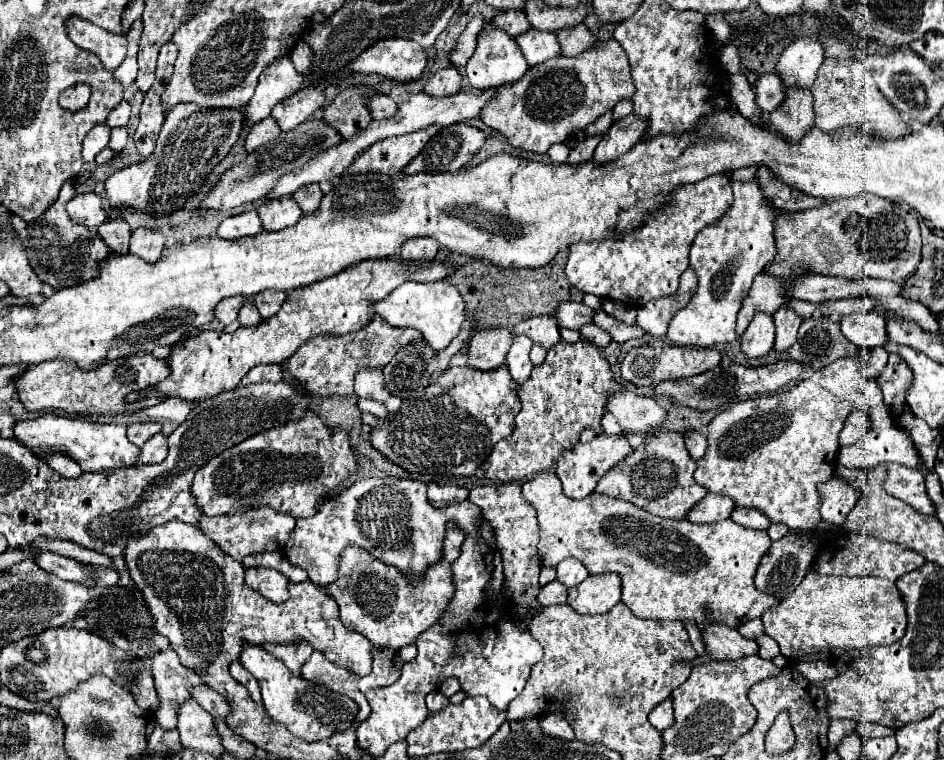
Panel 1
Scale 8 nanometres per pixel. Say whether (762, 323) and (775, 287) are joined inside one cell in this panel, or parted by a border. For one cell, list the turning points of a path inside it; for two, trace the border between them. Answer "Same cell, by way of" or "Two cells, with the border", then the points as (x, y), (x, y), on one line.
Two cells, with the border (739, 338), (743, 336), (745, 330), (749, 327), (751, 320), (755, 317), (755, 314), (758, 314), (759, 312), (766, 312), (773, 315)

